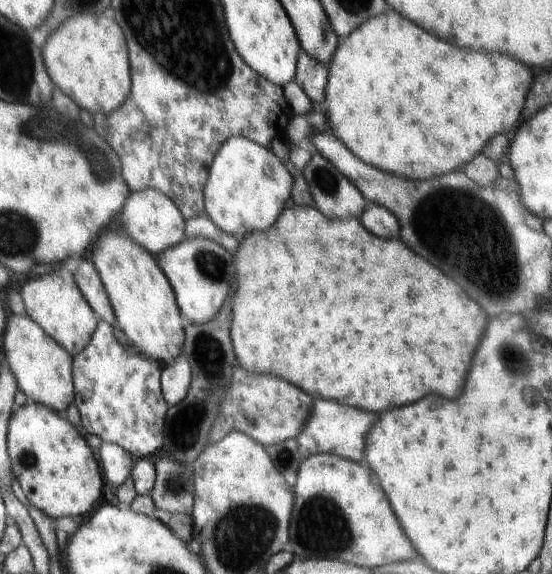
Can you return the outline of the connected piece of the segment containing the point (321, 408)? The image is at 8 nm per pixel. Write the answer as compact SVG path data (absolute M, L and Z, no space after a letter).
M314 399L312 414L305 430L296 438L302 454L306 457L312 454L334 454L350 461L363 463L365 456L365 441L375 423L380 419L375 413L341 404L334 400Z

